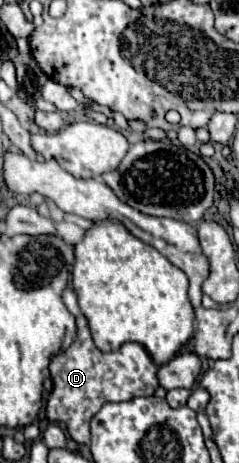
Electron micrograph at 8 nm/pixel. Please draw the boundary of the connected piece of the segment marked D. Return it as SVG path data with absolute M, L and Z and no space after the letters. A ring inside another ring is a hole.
M66 288L62 300L70 314L76 318L76 338L68 350L52 358L50 376L54 388L48 398L48 420L66 424L68 434L78 444L90 442L90 420L106 402L126 402L138 396L152 396L158 390L158 364L152 360L148 350L138 342L126 342L116 352L100 352L92 342L88 320L84 318L76 294Z

